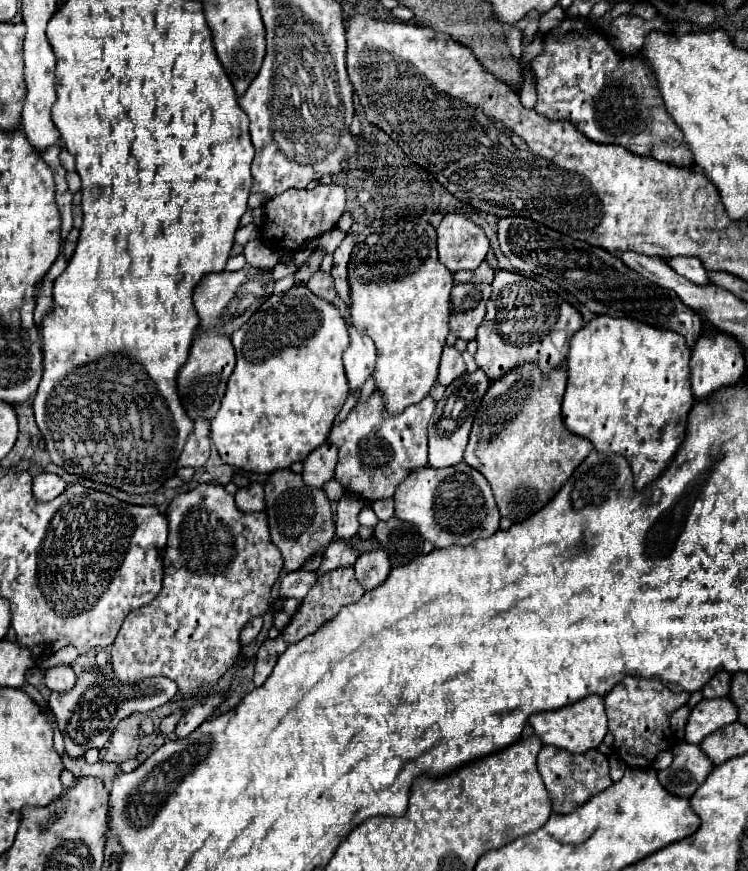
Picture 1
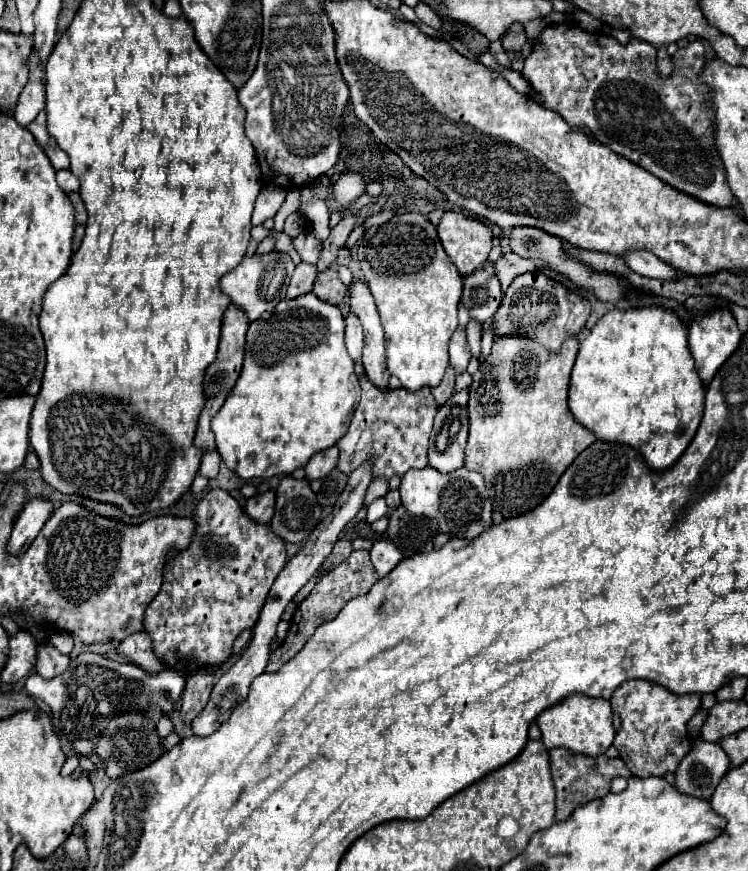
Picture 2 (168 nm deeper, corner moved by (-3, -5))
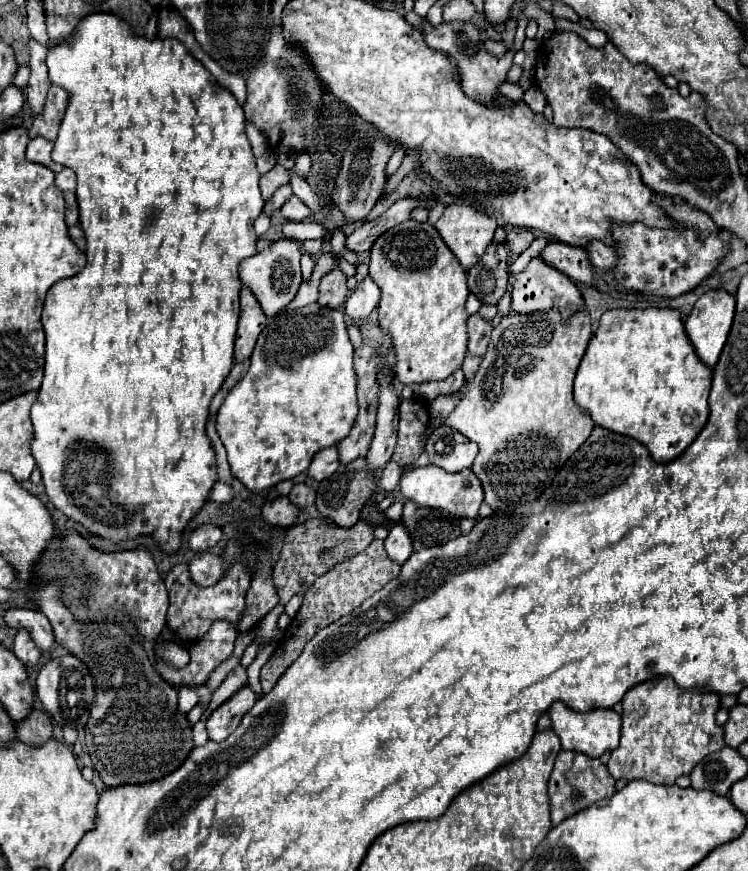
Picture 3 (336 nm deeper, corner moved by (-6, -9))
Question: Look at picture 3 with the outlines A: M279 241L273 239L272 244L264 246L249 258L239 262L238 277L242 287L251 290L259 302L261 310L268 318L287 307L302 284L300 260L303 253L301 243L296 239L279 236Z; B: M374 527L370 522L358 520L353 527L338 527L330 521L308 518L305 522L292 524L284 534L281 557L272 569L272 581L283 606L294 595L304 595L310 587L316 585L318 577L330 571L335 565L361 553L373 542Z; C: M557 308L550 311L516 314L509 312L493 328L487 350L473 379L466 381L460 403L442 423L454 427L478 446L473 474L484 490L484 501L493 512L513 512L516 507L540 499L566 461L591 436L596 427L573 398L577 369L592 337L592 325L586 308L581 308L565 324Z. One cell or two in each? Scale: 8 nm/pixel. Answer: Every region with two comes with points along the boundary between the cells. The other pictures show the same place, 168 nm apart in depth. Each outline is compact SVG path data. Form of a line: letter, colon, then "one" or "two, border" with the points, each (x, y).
A: one
B: one
C: one

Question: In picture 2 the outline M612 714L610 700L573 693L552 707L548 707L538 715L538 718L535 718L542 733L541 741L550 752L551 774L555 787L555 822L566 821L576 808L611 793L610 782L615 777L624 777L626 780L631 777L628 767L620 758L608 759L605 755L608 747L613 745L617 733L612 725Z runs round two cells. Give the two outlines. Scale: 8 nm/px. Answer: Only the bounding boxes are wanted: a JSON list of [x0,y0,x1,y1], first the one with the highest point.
[[535,693,617,756],[550,747,631,822]]

